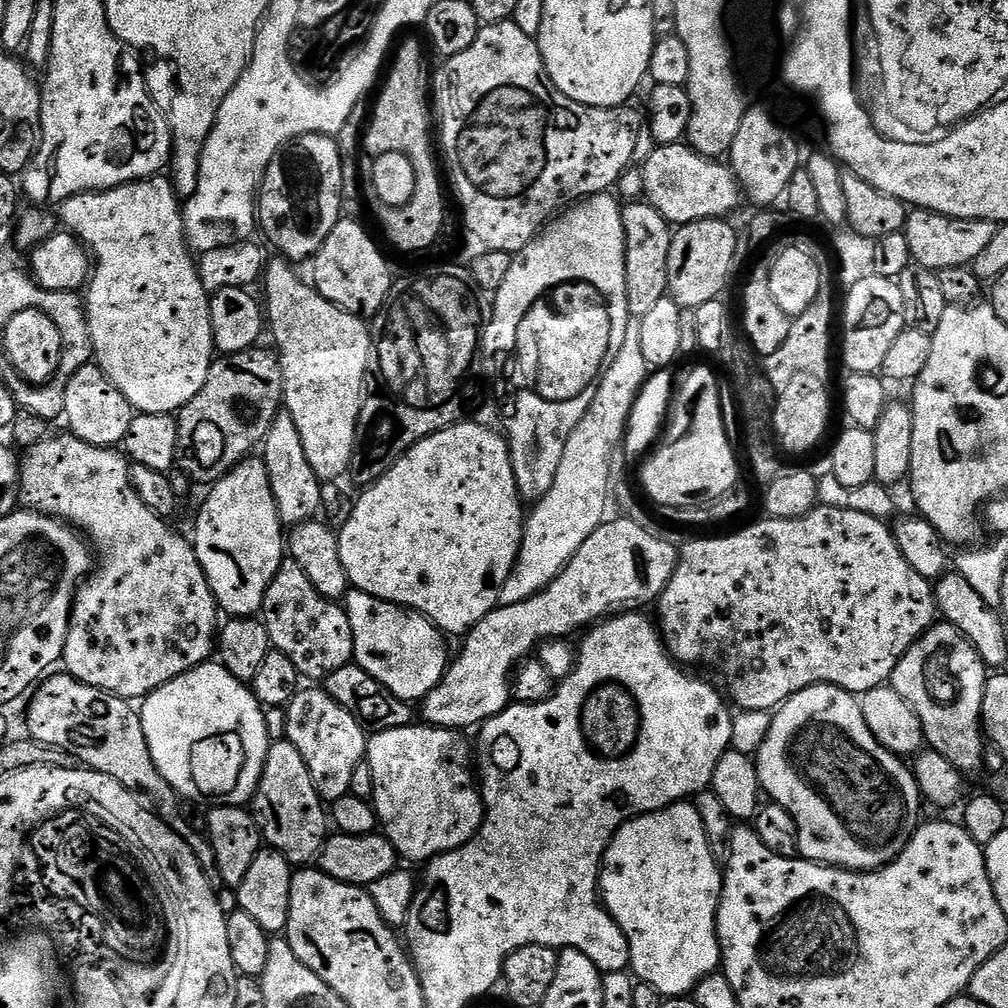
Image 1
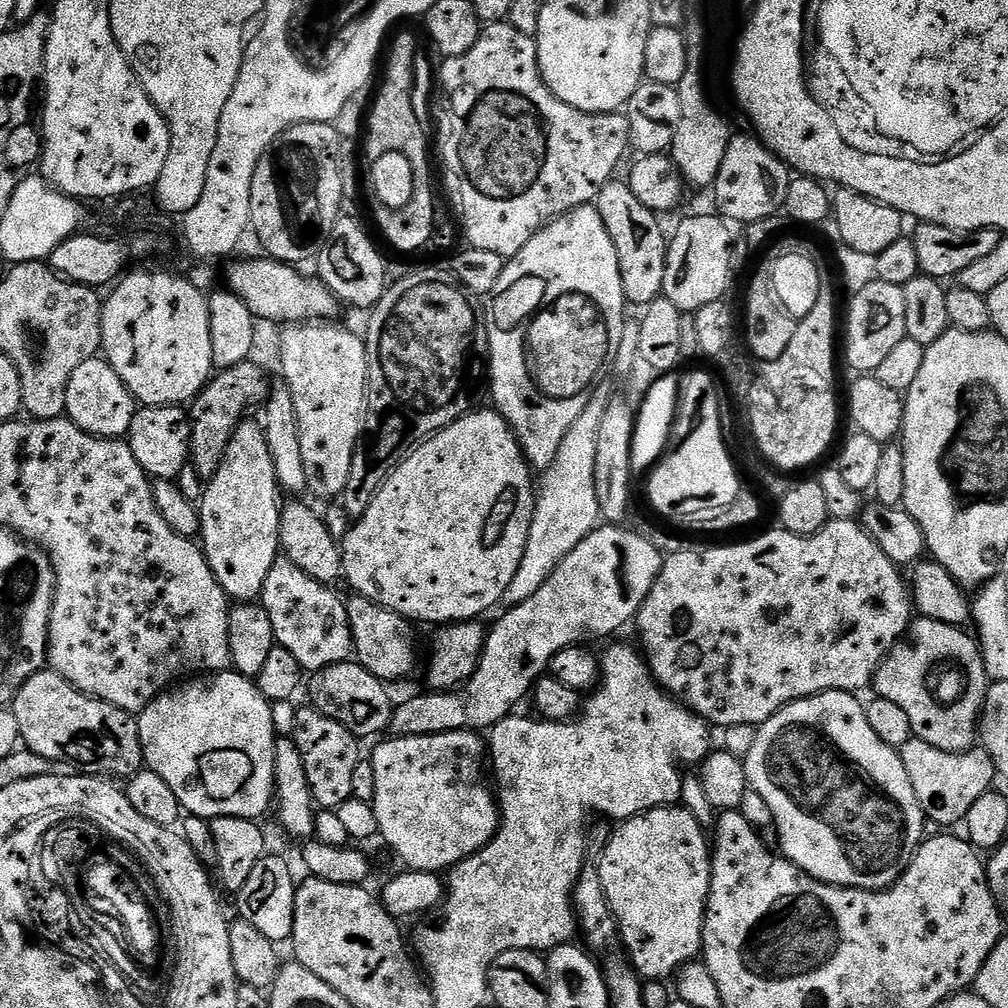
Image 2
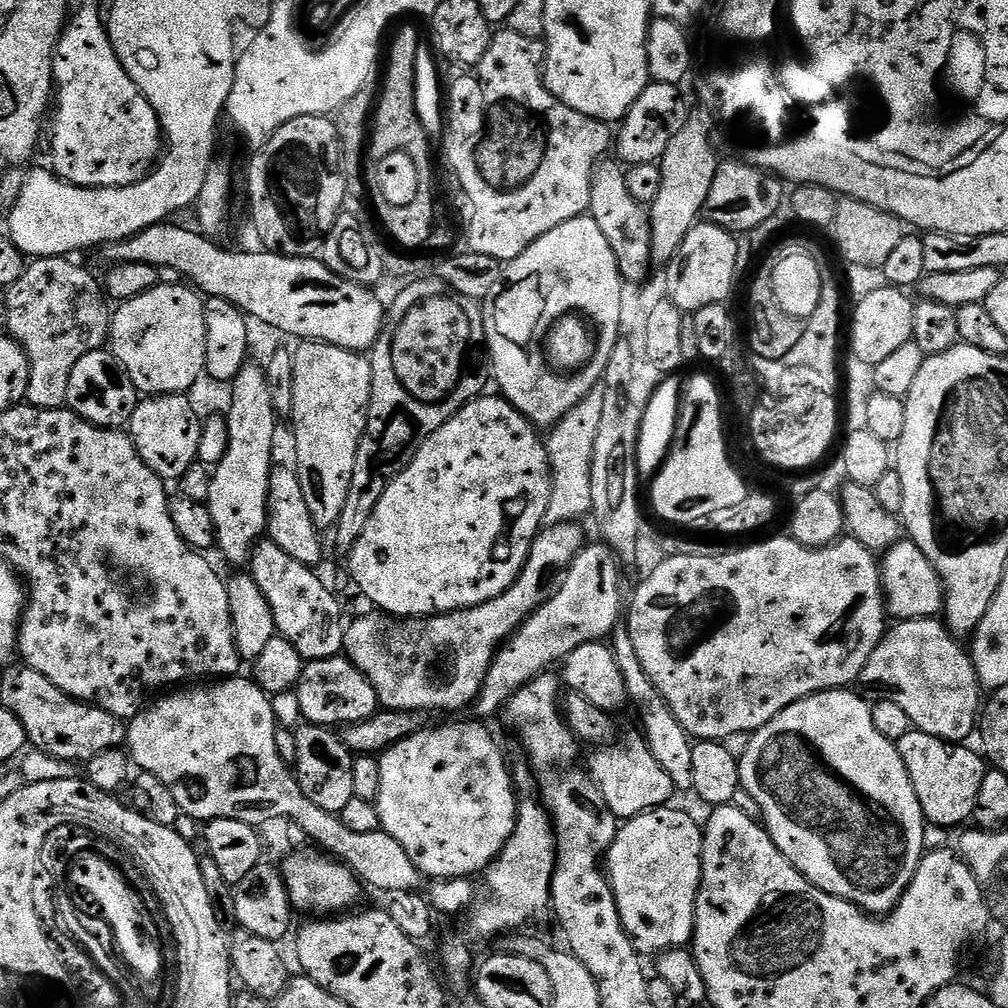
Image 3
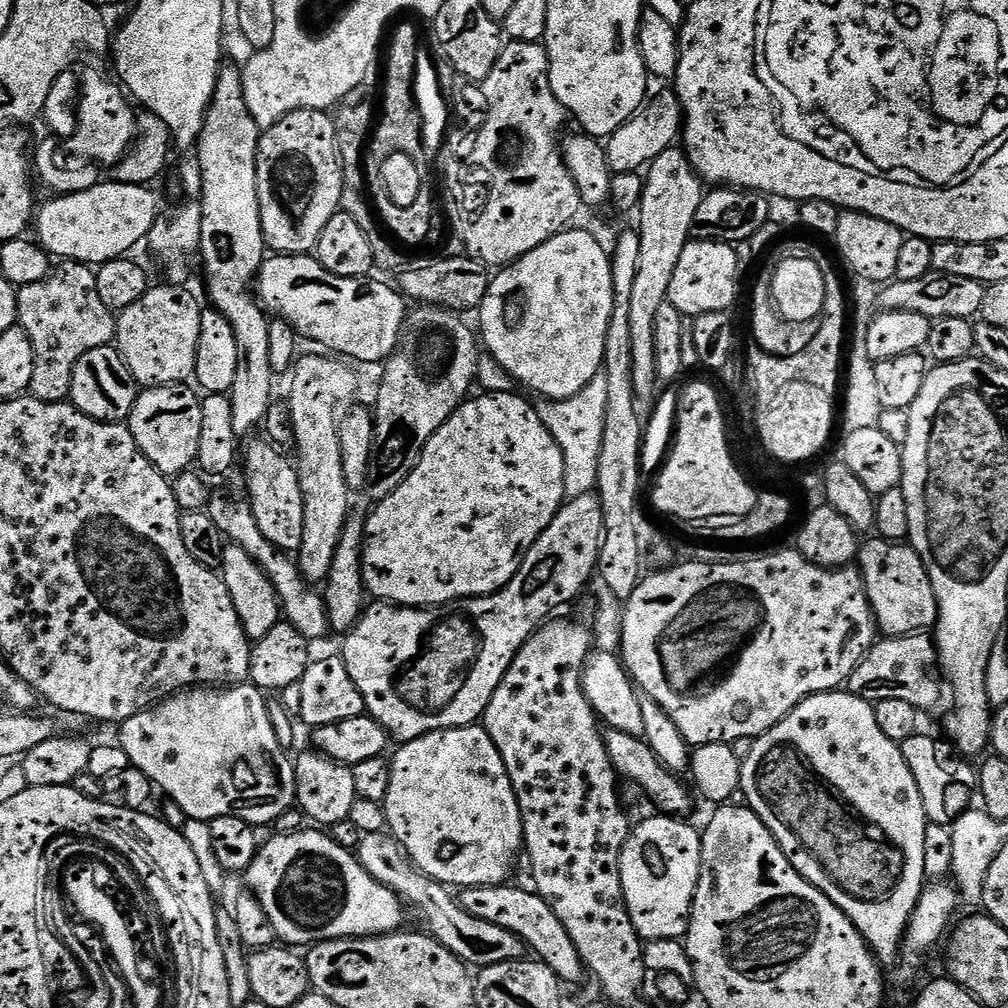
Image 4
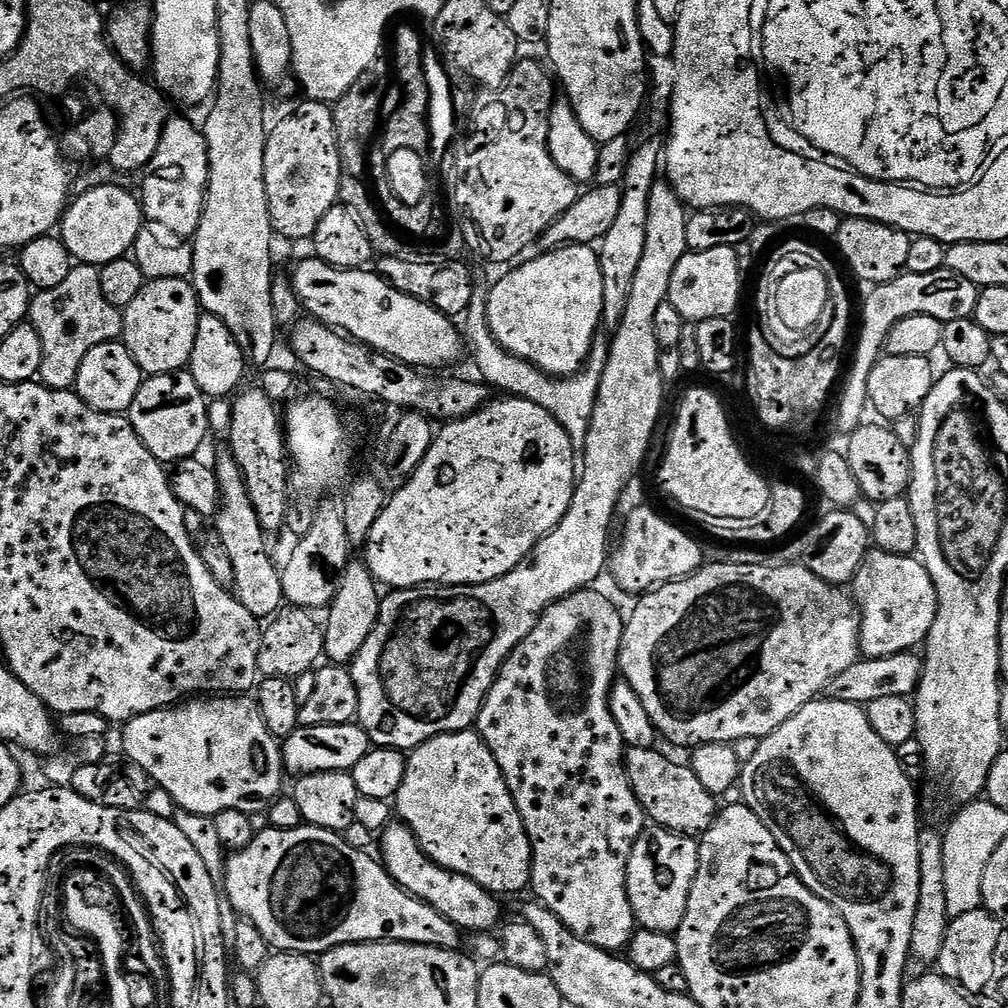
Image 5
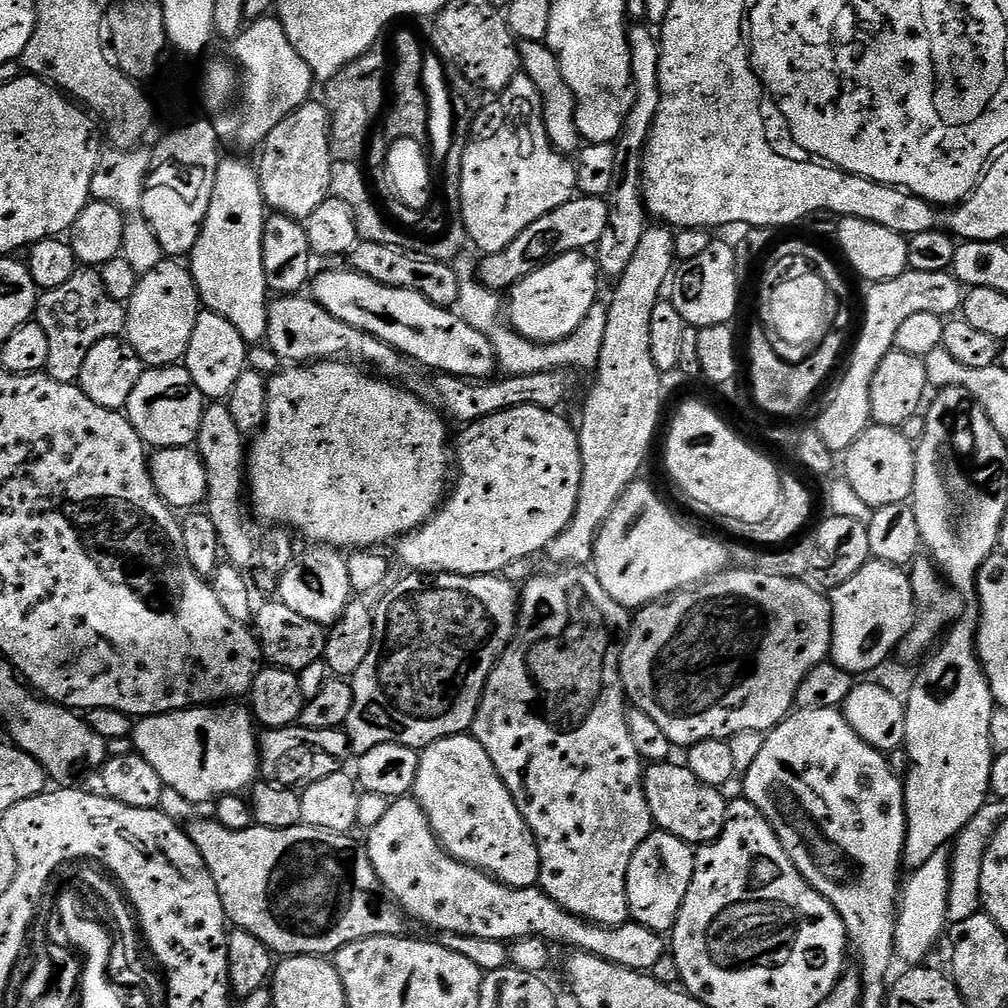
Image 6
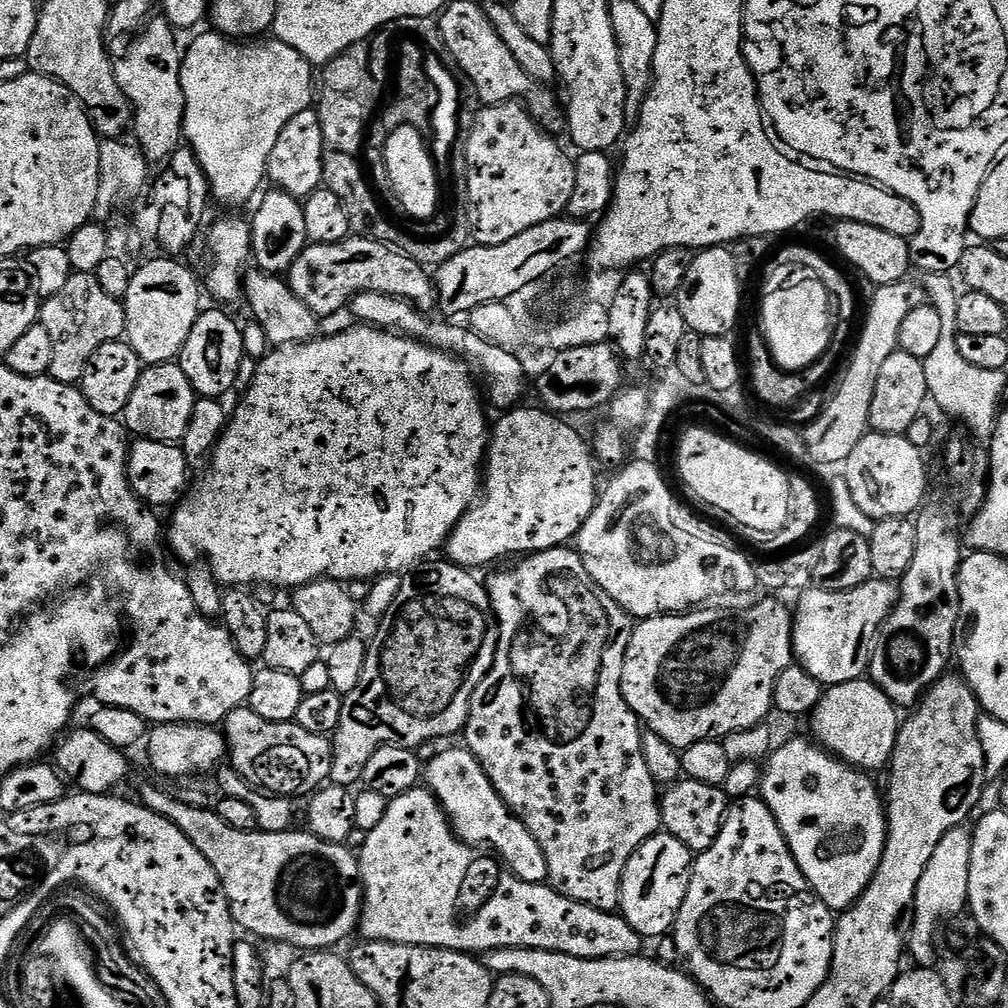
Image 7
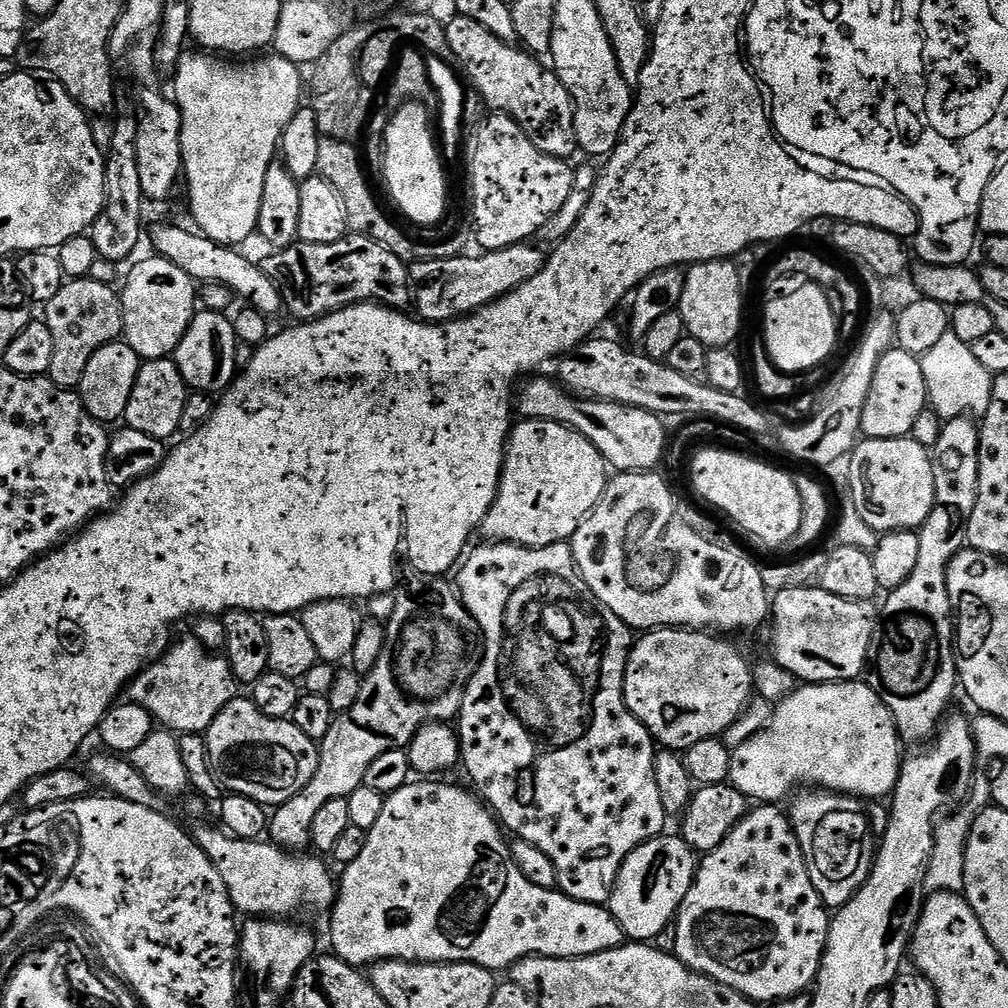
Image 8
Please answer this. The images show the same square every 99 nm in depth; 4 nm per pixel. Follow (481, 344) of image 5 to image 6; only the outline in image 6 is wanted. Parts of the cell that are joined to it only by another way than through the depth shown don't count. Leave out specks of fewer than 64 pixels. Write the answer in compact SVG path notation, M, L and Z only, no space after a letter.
M465 246L450 262L454 274L458 274L458 302L455 313L461 316L478 334L482 334L490 342L490 346L496 352L496 363L507 375L518 374L542 374L543 372L559 372L561 370L577 370L576 368L595 369L600 361L602 350L602 338L606 338L606 318L608 317L608 305L598 302L582 318L582 326L574 330L574 334L567 336L565 340L559 340L553 344L534 344L524 336L519 336L513 328L506 323L505 313L502 311L502 296L497 289L487 288L480 281L478 275L482 256L475 247Z

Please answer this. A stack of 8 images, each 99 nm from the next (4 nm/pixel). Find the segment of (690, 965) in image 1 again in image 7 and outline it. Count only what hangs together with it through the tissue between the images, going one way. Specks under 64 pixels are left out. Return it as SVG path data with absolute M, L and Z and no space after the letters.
M667 834L651 836L626 862L626 870L620 887L620 906L624 920L642 938L659 938L675 929L676 919L686 898L688 883L692 877L694 853L678 838Z

